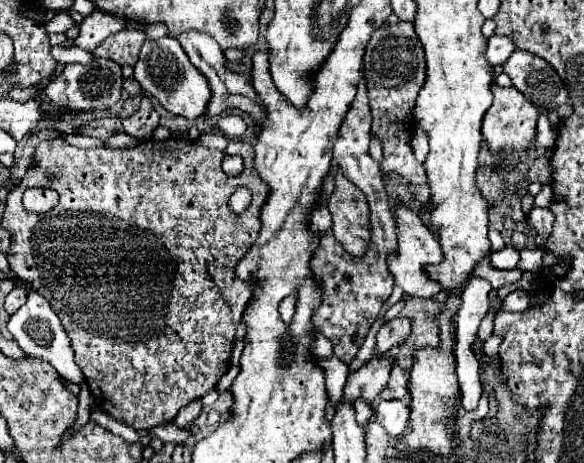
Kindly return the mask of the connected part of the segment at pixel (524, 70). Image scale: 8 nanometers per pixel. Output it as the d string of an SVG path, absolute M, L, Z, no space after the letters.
M514 51L512 57L502 65L504 73L510 75L512 85L528 97L536 107L554 111L566 103L568 93L558 73L540 57L528 51Z

